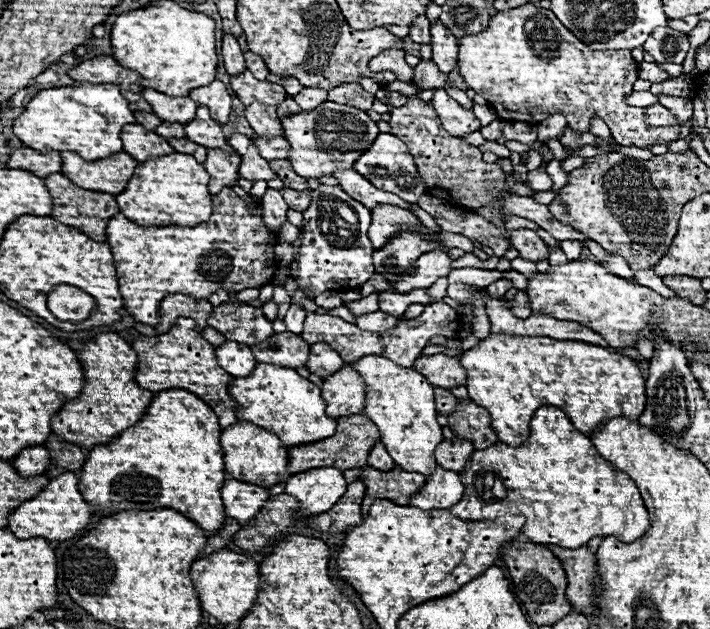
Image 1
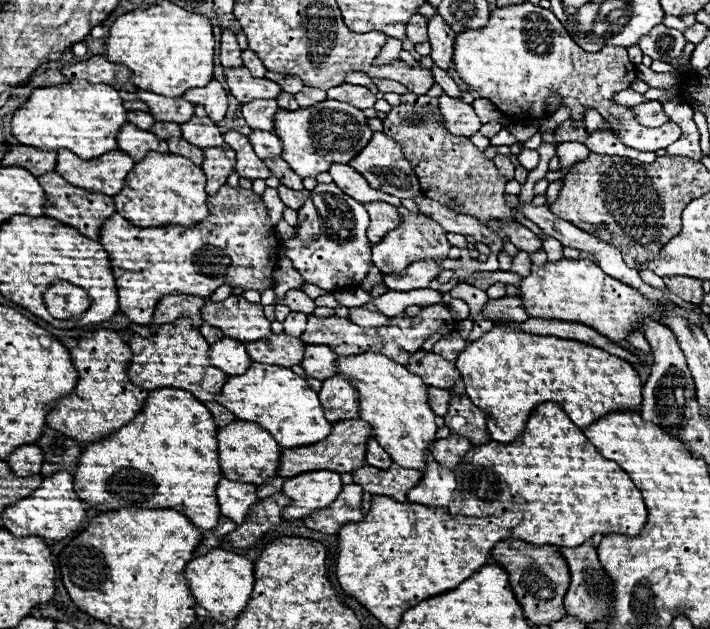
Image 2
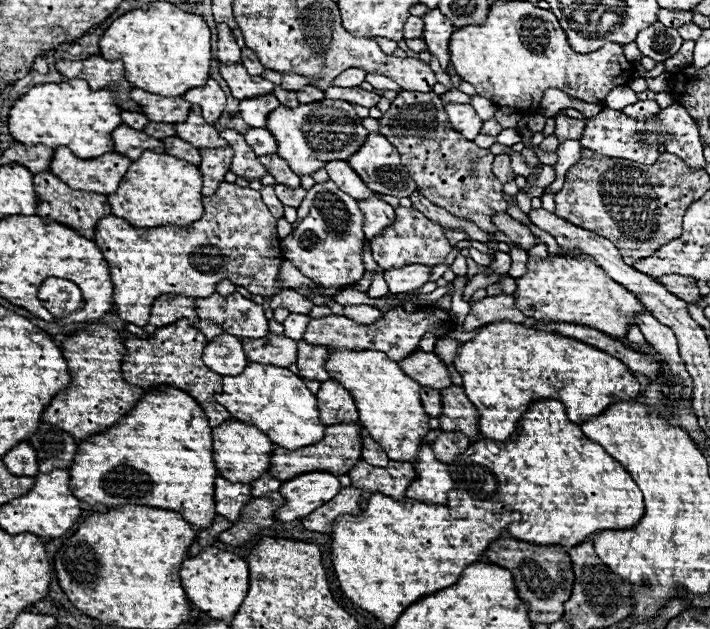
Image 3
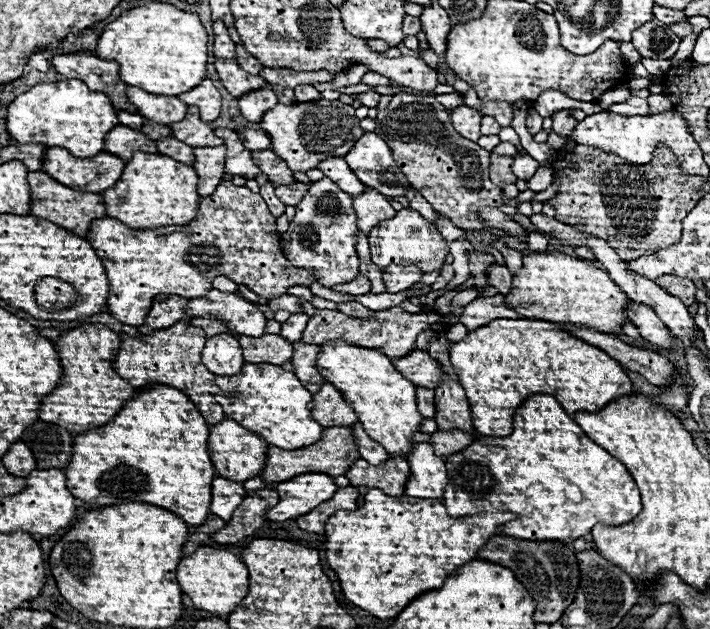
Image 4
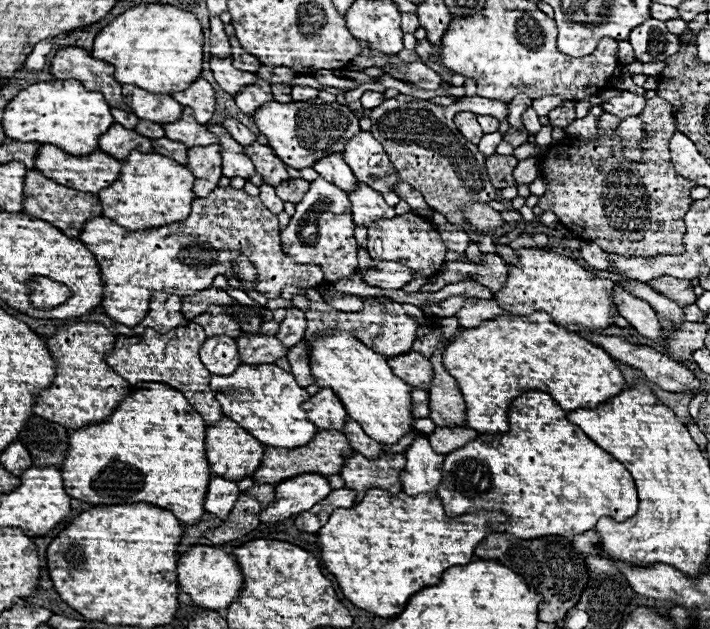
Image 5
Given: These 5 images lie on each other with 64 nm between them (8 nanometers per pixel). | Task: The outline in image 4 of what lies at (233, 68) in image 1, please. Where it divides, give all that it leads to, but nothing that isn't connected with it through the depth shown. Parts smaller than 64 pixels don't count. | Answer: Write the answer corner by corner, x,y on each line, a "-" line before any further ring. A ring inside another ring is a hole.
214,22
214,56
224,60
236,58
236,44
230,40
224,22

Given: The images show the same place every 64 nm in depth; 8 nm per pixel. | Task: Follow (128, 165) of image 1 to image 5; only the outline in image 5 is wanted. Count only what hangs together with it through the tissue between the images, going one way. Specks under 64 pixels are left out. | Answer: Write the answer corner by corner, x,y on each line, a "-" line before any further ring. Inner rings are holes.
42,146
38,150
34,168
40,170
46,178
52,178
62,186
68,186
68,188
74,188
80,192
98,194
100,190
108,188
112,182
118,180
120,160
116,160
100,150
96,154
88,154
88,158
72,158
72,154
64,154
64,150
56,150
56,146

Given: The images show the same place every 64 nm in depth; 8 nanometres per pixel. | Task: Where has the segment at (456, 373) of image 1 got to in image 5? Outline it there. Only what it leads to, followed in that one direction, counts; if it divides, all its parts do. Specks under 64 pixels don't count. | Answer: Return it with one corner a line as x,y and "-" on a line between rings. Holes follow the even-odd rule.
408,352
404,356
394,356
388,360
388,364
392,366
392,370
410,386
420,386
424,390
430,388
432,378
434,378
434,370
428,358
424,358
420,352

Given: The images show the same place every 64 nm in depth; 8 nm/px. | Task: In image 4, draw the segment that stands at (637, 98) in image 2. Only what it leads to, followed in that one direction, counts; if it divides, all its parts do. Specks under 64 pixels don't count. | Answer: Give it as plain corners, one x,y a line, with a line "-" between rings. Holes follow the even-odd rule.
612,88
608,92
604,92
600,98
598,98
598,104
608,110
612,104
618,104
618,102
624,102
624,100
630,100
632,98
632,92
628,88

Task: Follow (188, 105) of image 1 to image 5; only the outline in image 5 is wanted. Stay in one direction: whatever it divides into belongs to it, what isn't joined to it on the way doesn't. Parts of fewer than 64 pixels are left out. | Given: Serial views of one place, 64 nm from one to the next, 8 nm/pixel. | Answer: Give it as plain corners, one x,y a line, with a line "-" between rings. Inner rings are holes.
122,86
122,96
138,118
148,118
160,124
176,122
182,118
184,106
180,106
180,102
176,102
172,96
148,94
138,86

